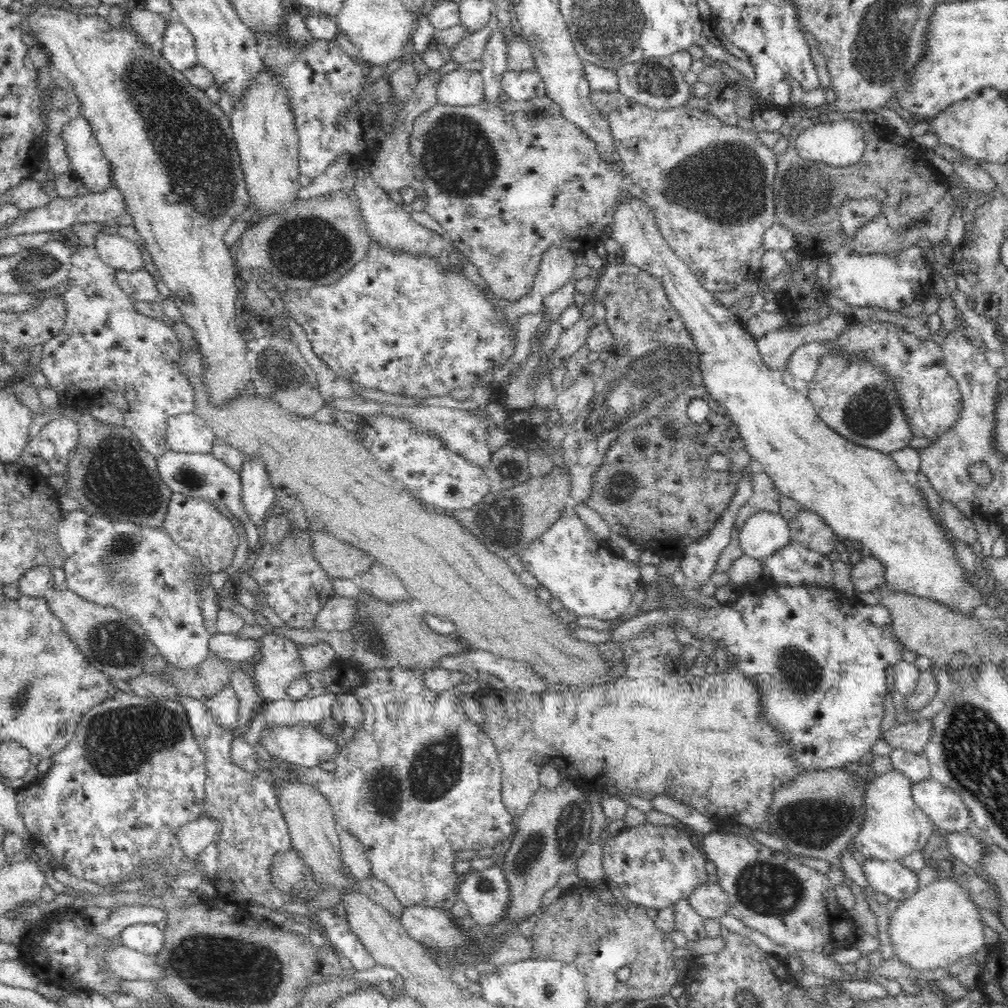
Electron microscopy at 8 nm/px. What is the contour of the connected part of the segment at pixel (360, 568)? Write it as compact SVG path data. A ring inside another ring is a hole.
M312 532L312 551L320 567L326 573L338 578L359 581L364 572L370 570L378 560L366 551L344 542L328 532Z

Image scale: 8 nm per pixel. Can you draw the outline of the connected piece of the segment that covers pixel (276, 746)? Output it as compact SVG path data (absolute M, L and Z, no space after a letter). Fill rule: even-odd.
M316 725L275 726L251 738L261 742L269 754L280 761L308 768L318 767L322 762L332 761L343 743L327 738Z

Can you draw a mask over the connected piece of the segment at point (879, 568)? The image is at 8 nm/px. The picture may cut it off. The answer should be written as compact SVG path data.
M869 553L856 555L851 567L851 579L856 593L872 592L885 582L884 565Z

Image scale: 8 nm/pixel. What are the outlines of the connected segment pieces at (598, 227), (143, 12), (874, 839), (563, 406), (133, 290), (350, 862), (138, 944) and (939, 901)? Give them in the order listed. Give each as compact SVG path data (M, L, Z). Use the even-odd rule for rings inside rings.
M484 100L475 105L434 105L414 121L410 134L410 156L412 157L413 174L417 184L426 188L425 212L448 232L451 243L456 249L464 253L464 257L467 257L470 263L478 267L481 277L496 296L503 299L503 302L518 301L530 292L540 263L542 263L543 255L551 247L565 249L579 255L595 249L601 242L604 228L610 227L613 222L616 204L620 200L620 194L625 191L626 183L620 164L613 164L613 162L609 164L609 162L602 160L597 151L597 144L583 134L573 122L562 116L540 112L538 108L528 112L505 112L498 102Z
M134 4L128 13L129 28L139 40L146 43L148 48L154 46L154 42L163 40L163 36L169 21L161 18L142 4Z
M896 769L869 777L865 793L866 812L860 811L864 822L860 824L860 830L851 844L851 850L858 858L900 861L904 856L921 851L926 846L936 826L913 800L912 782Z
M583 369L570 387L560 391L554 402L554 407L562 418L560 424L565 427L571 425L586 408L590 398L594 396L594 382L591 372Z
M143 266L136 272L116 270L116 281L128 296L135 301L158 302L161 294L156 289L156 280Z
M339 824L335 827L340 841L342 860L345 866L350 868L350 874L358 881L368 876L374 877L363 844L347 830L340 828Z
M132 924L120 935L124 946L147 955L158 954L165 944L162 925Z
M954 876L937 878L919 888L910 898L901 901L898 908L888 916L894 958L918 974L928 969L945 969L962 956L980 958L988 947L984 921L978 907Z

